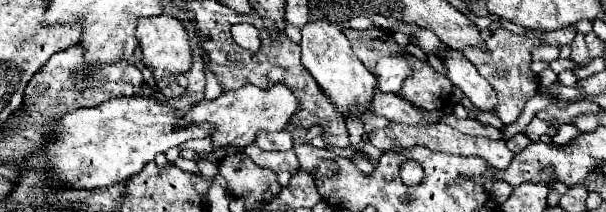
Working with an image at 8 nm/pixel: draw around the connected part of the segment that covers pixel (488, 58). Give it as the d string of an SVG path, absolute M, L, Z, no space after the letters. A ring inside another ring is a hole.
M567 26L567 28L561 28L557 32L545 32L545 34L531 34L531 32L525 32L525 34L513 34L509 30L495 30L495 34L491 38L485 40L485 50L483 48L465 48L463 54L467 56L469 62L475 64L475 68L479 70L479 74L493 86L495 94L497 94L497 116L501 118L503 124L513 124L519 114L523 112L523 106L525 102L535 96L537 88L539 88L539 76L531 70L531 52L535 46L541 44L553 44L553 46L563 46L563 44L569 44L573 38L575 38L575 26ZM567 28L571 28L571 36L567 34Z

